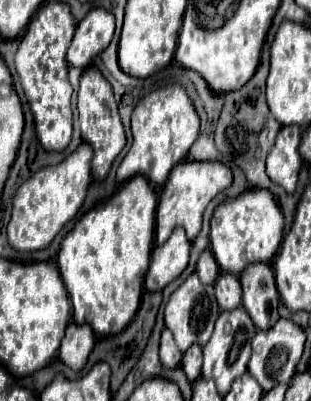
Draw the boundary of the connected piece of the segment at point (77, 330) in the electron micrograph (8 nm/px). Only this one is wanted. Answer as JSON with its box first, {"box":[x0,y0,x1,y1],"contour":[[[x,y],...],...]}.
{"box":[60,324,94,370],"contour":[[[68,324],[66,336],[60,346],[60,360],[72,370],[82,370],[94,348],[94,332],[88,324]]]}

